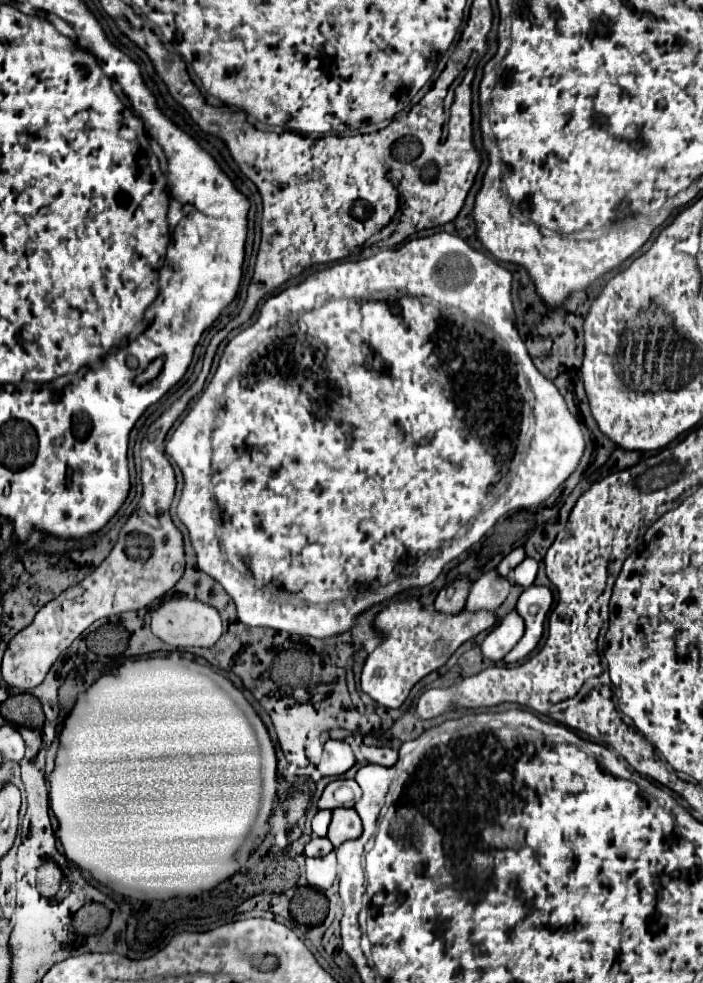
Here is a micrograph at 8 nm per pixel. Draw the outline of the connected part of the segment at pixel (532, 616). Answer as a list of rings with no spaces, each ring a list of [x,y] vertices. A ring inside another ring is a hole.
[[[530,586],[528,590],[522,592],[516,610],[526,622],[526,632],[520,638],[520,642],[506,654],[504,658],[506,662],[518,662],[536,648],[538,640],[542,638],[544,620],[546,620],[546,614],[550,612],[552,600],[554,600],[552,590],[546,586]]]

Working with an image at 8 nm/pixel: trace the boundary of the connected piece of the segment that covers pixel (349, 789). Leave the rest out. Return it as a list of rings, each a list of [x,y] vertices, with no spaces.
[[[332,780],[326,788],[322,798],[318,800],[318,808],[324,810],[334,810],[334,808],[352,808],[362,796],[360,786],[356,784],[356,780]]]

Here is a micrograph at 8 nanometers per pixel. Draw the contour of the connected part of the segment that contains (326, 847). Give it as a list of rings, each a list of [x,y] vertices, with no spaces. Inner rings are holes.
[[[314,836],[314,838],[306,844],[304,854],[306,854],[306,856],[324,856],[324,854],[328,854],[330,850],[334,850],[334,846],[330,844],[328,838],[318,838],[318,836]]]

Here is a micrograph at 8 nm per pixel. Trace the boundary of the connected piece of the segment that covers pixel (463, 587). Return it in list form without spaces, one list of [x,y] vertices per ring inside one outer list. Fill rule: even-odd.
[[[466,576],[454,580],[444,590],[440,590],[440,594],[438,594],[436,602],[434,602],[434,610],[442,612],[442,614],[462,612],[468,592],[470,592],[470,580],[466,580]]]

